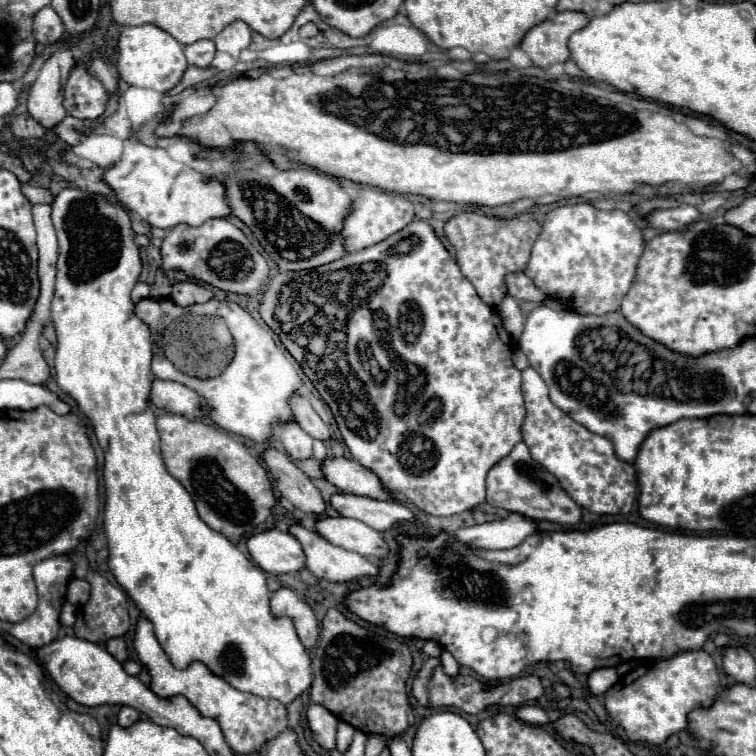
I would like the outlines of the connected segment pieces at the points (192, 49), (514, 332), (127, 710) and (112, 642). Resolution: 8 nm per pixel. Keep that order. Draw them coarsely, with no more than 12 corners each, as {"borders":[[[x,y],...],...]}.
{"borders":[[[211,39],[185,45],[189,65],[209,67],[215,57]],[[507,295],[497,305],[503,325],[517,339],[523,313],[517,299]],[[121,707],[117,723],[129,727],[139,719],[133,707]],[[121,637],[107,641],[109,651],[121,663],[127,659],[127,645]]]}

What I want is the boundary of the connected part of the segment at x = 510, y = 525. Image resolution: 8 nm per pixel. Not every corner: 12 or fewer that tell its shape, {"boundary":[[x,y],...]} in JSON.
{"boundary":[[519,513],[463,527],[455,539],[473,549],[511,549],[537,523]]}

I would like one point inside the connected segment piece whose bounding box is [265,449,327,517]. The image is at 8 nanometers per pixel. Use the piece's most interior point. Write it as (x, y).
(292, 483)

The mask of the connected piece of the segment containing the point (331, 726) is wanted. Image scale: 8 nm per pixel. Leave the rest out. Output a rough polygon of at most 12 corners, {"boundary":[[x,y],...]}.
{"boundary":[[321,705],[307,709],[317,743],[335,749],[339,719]]}

